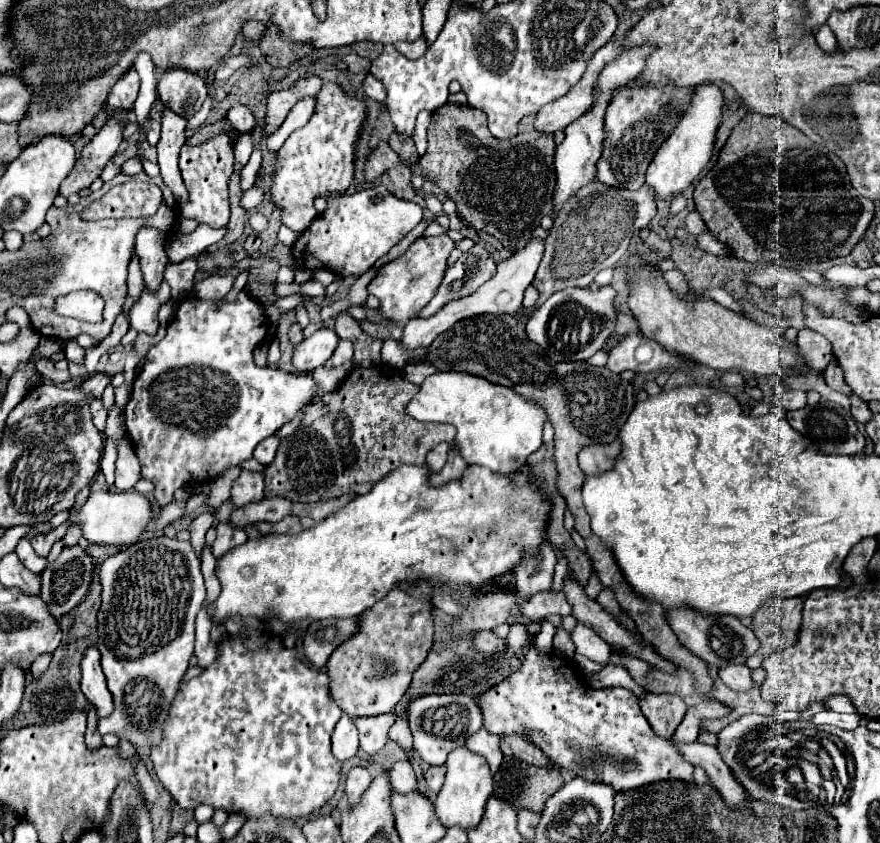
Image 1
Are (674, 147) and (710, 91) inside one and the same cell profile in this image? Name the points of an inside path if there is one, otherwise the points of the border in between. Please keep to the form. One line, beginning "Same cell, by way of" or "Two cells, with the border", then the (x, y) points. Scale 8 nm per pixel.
Same cell, by way of (702, 122)

